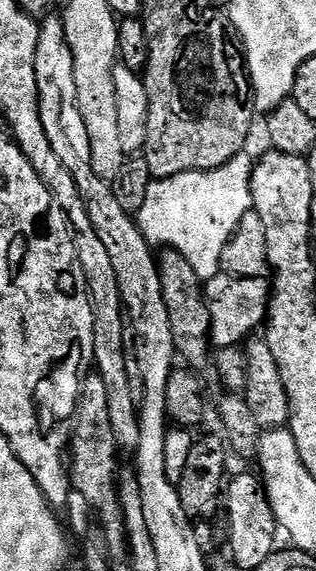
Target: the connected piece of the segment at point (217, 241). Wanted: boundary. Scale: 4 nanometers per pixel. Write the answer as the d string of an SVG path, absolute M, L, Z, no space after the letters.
M241 152L214 170L184 171L171 178L150 180L147 197L137 212L138 228L147 242L179 252L198 273L204 269L214 272L240 221L252 210L250 177L255 159L249 154Z

